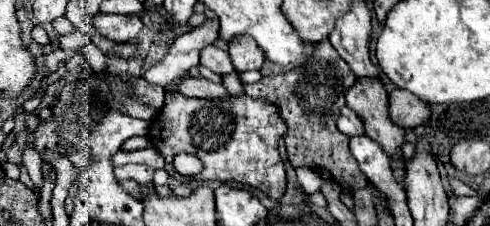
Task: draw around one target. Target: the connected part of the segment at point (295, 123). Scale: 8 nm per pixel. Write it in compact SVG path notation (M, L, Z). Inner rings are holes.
M324 40L316 46L314 56L302 66L288 70L278 76L262 78L254 84L244 84L244 90L250 98L270 102L278 108L280 116L284 118L288 132L284 134L288 160L296 166L322 166L332 172L336 180L342 180L346 186L360 188L366 184L366 176L362 176L358 162L348 150L350 138L338 132L336 118L340 114L340 108L344 106L344 92L348 86L356 82L354 72L350 70L348 62L340 58L340 54L334 50L334 46Z

